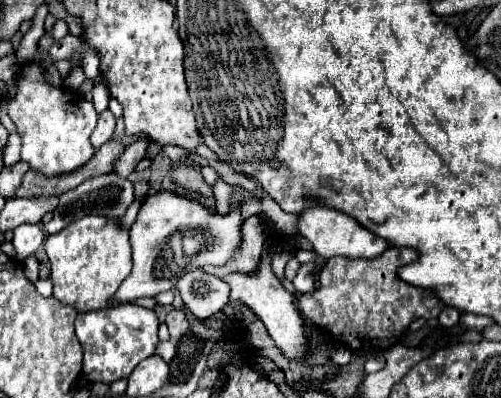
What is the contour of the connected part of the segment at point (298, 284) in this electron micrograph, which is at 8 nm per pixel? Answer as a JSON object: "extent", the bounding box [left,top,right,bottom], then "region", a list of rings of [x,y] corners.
{"extent":[292,254,319,295],"region":[[[316,254],[310,262],[301,265],[295,279],[292,281],[297,293],[305,295],[305,293],[313,293],[315,291],[314,280],[310,272],[318,258],[319,256]]]}

